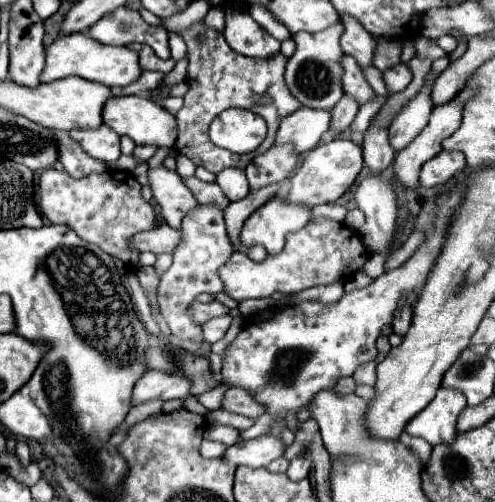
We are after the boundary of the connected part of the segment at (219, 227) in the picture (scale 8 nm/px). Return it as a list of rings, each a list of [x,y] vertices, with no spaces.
[[[198,203],[182,219],[182,225],[180,225],[182,239],[178,247],[174,249],[174,263],[160,277],[160,285],[158,285],[160,313],[166,319],[172,335],[186,343],[198,343],[198,345],[206,343],[202,337],[202,327],[192,319],[192,305],[196,303],[196,295],[204,291],[208,293],[224,291],[224,283],[218,275],[218,269],[228,263],[234,251],[226,235],[222,213],[224,213],[222,207],[218,207],[216,203]]]

